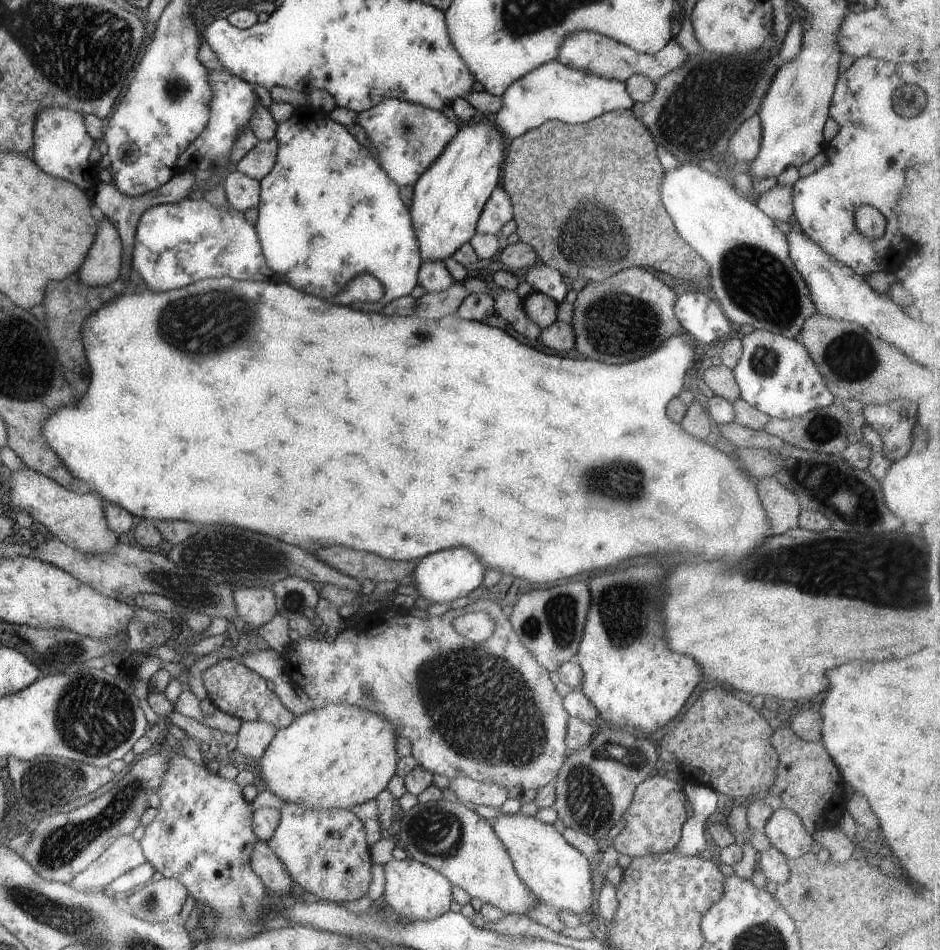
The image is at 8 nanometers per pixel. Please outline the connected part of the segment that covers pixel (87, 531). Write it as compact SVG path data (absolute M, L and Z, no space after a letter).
M27 467L18 472L7 472L7 475L10 476L10 506L14 511L27 510L36 523L44 524L70 548L83 553L105 555L117 544L118 535L110 530L106 522L106 502L96 491L77 494L72 488L64 488L54 479Z

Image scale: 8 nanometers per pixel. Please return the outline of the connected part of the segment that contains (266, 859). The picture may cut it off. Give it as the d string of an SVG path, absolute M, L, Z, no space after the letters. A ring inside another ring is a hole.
M258 840L251 854L251 865L270 893L290 896L290 888L295 882L268 843Z

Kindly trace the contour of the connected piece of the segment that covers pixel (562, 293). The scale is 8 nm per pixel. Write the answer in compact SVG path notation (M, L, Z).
M535 264L528 267L525 281L538 292L550 296L557 303L566 298L568 289L564 283L563 274L556 269L550 268L547 264Z

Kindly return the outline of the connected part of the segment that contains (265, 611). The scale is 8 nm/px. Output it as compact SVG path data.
M237 588L233 599L238 616L258 628L277 614L275 592L268 588Z

